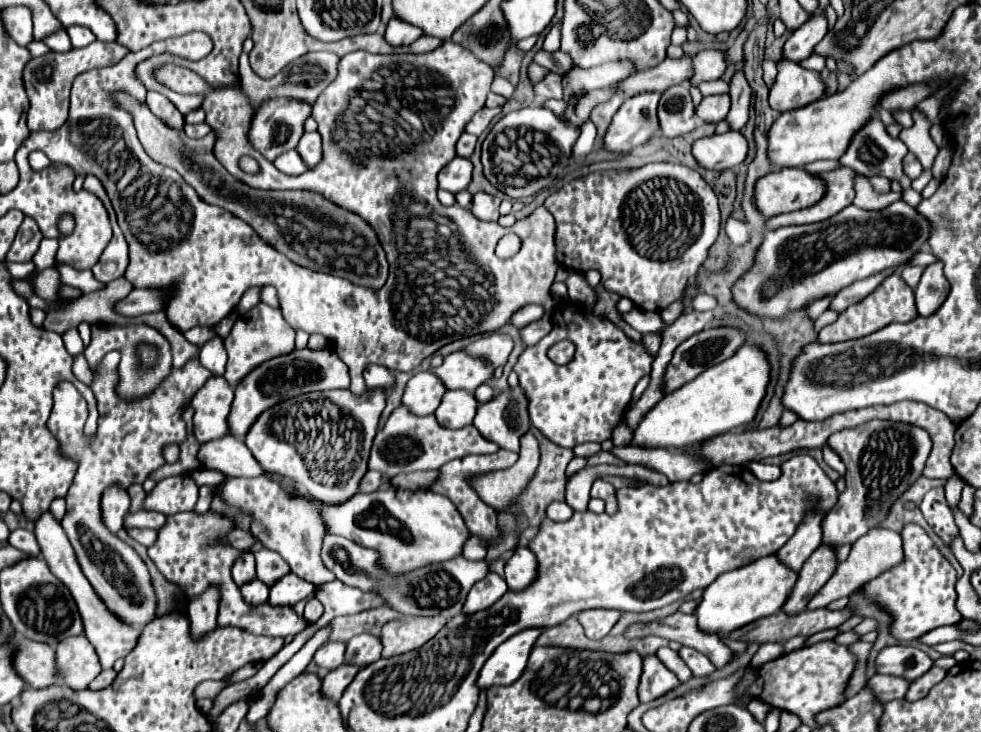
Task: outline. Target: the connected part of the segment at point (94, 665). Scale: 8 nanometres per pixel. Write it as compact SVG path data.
M85 635L69 637L59 643L57 665L61 669L61 681L71 689L87 689L101 673L99 657Z

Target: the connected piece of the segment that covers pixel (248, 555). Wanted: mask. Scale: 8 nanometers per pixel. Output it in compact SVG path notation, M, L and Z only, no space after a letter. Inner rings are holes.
M243 551L237 557L237 561L233 563L233 569L231 569L231 577L237 585L243 585L255 577L255 557L251 551Z

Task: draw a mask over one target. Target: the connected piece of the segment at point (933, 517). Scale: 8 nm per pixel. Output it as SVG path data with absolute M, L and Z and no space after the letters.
M935 487L923 497L921 513L929 523L929 527L945 541L947 547L951 547L953 537L959 535L959 527L953 521L953 513L945 501L943 487Z

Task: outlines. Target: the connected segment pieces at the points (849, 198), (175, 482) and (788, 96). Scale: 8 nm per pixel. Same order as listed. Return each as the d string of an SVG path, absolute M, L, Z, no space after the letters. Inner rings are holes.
M841 167L831 173L821 173L821 177L827 181L827 195L813 207L783 213L777 217L771 217L767 221L767 229L777 229L785 225L805 225L805 223L817 223L825 221L833 215L837 215L841 209L853 203L855 191L853 191L853 169Z
M175 475L159 481L143 501L145 511L157 511L163 515L175 515L179 511L191 511L197 503L199 487L189 475Z
M781 59L777 63L777 77L769 91L769 105L777 111L799 109L823 97L823 81L817 71L807 71L793 61Z

